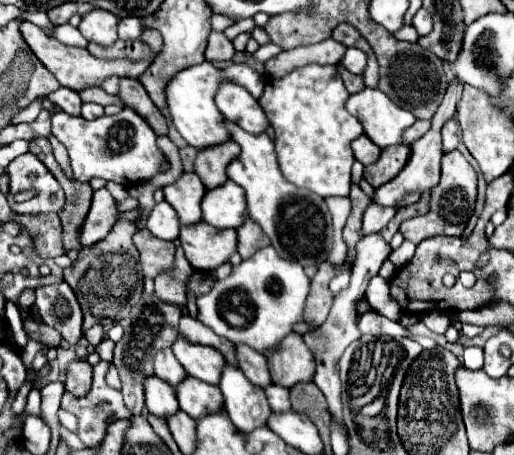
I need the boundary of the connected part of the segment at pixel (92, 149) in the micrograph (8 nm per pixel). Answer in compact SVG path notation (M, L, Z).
M129 107L117 115L103 115L95 121L57 113L51 119L51 133L67 147L73 179L81 183L89 183L93 177L101 177L105 181L115 181L129 187L157 175L157 169L163 161L163 153L155 143L157 135L153 129L149 129L147 121L143 117L137 117L137 113L133 113Z

